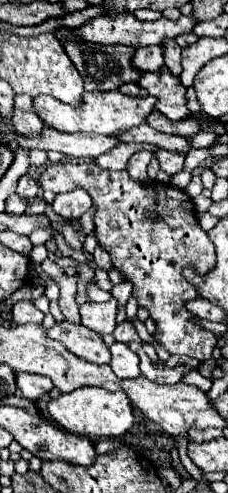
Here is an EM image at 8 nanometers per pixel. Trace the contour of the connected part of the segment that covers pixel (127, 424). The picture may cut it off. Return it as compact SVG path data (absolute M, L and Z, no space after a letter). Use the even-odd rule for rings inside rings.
M79 388L79 390L73 390L69 394L61 394L57 400L49 400L47 412L67 432L77 434L77 436L85 436L85 438L95 440L95 442L105 440L105 438L107 440L121 438L135 424L133 406L131 406L127 394L109 392L103 388Z

